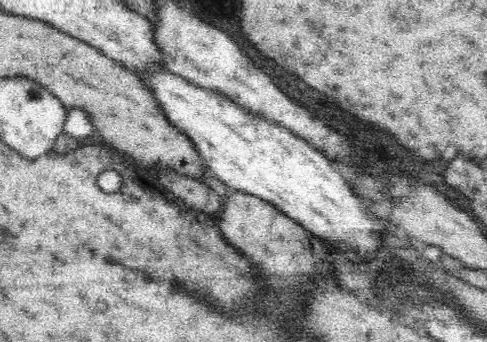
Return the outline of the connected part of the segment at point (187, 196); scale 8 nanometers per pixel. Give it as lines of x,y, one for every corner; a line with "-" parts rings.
162,172
156,175
162,186
192,208
212,215
223,205
221,196
201,180
180,175
178,172

